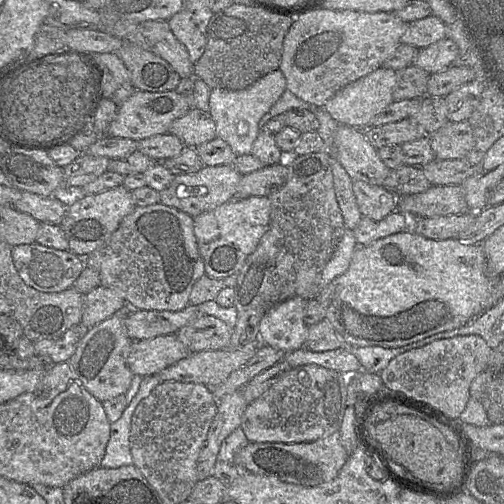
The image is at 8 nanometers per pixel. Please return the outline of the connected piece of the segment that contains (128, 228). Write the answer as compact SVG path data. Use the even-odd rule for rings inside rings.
M161 202L136 207L104 245L83 258L84 263L98 272L101 286L120 292L133 310L183 310L193 285L205 275L193 219Z

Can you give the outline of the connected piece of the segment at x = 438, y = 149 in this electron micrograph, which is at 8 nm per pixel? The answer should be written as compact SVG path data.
M467 121L448 122L429 135L435 159L464 159L474 148L475 139Z

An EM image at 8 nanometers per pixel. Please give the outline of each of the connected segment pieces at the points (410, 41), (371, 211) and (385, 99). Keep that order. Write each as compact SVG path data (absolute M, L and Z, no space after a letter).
M435 15L413 21L401 38L401 43L417 49L427 47L446 37L444 23Z
M353 181L353 192L364 217L380 221L397 210L398 197L383 186Z
M380 67L342 88L325 103L323 108L337 123L365 130L371 120L394 101L393 90L396 79L397 72L395 70Z

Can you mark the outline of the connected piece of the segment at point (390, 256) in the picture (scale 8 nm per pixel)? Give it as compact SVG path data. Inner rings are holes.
M408 229L357 247L348 270L314 299L322 304L325 319L347 344L399 348L459 328L490 309L497 303L496 279L487 275L481 244L467 244L458 239L433 240Z

